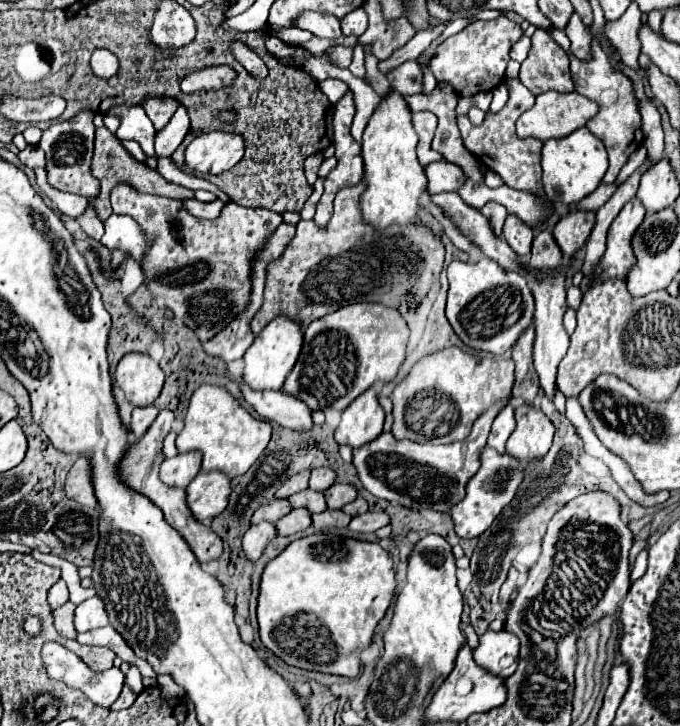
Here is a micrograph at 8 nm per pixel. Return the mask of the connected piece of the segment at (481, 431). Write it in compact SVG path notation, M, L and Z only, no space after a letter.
M493 405L487 409L473 425L471 433L463 441L449 445L431 445L431 443L413 443L409 439L395 439L393 433L381 433L377 441L365 445L365 449L353 451L353 465L359 473L363 487L391 503L409 507L409 509L431 509L431 511L449 511L465 497L465 487L469 479L481 467L481 451L485 447L491 423L503 405Z

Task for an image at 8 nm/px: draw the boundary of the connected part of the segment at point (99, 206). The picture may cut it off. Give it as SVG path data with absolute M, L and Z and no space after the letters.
M99 127L97 129L97 137L95 137L95 153L93 153L93 163L91 163L91 169L93 169L93 175L97 175L97 179L101 181L101 193L99 193L99 199L95 201L95 209L99 213L99 217L105 221L105 217L109 217L113 212L110 195L113 185L119 185L119 183L125 183L129 187L133 187L135 191L139 193L151 193L151 195L165 195L165 197L171 197L171 199L191 199L193 197L193 191L191 189L185 189L181 185L173 185L169 181L165 181L155 169L149 169L147 163L139 163L121 143L121 139L111 133L107 127Z

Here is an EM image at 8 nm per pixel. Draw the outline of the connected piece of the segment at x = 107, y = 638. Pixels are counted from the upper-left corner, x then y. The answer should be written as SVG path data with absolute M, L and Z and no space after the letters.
M101 627L101 629L93 629L93 631L87 631L87 633L79 633L77 635L77 641L83 643L83 645L101 645L101 647L109 647L111 651L115 651L117 657L121 657L125 663L129 665L135 665L143 677L155 677L151 665L147 661L141 661L133 649L129 649L129 645L125 645L125 639L111 627Z

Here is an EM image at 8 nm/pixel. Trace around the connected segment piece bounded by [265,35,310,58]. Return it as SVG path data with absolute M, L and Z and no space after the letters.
M270 35L266 36L265 46L270 53L279 57L296 56L299 58L305 58L310 55L308 50L302 47L287 46L277 37Z

